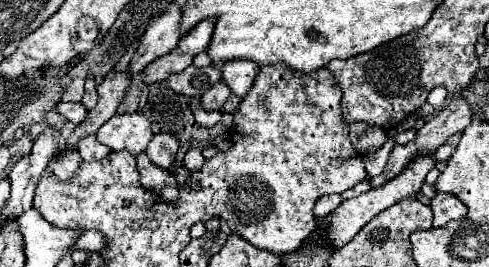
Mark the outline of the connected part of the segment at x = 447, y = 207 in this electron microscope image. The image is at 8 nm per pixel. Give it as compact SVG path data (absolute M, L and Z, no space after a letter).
M437 192L431 200L429 206L433 210L433 226L445 226L449 220L457 220L457 218L465 218L467 214L467 206L463 202L459 202L457 196L447 194L447 192Z

